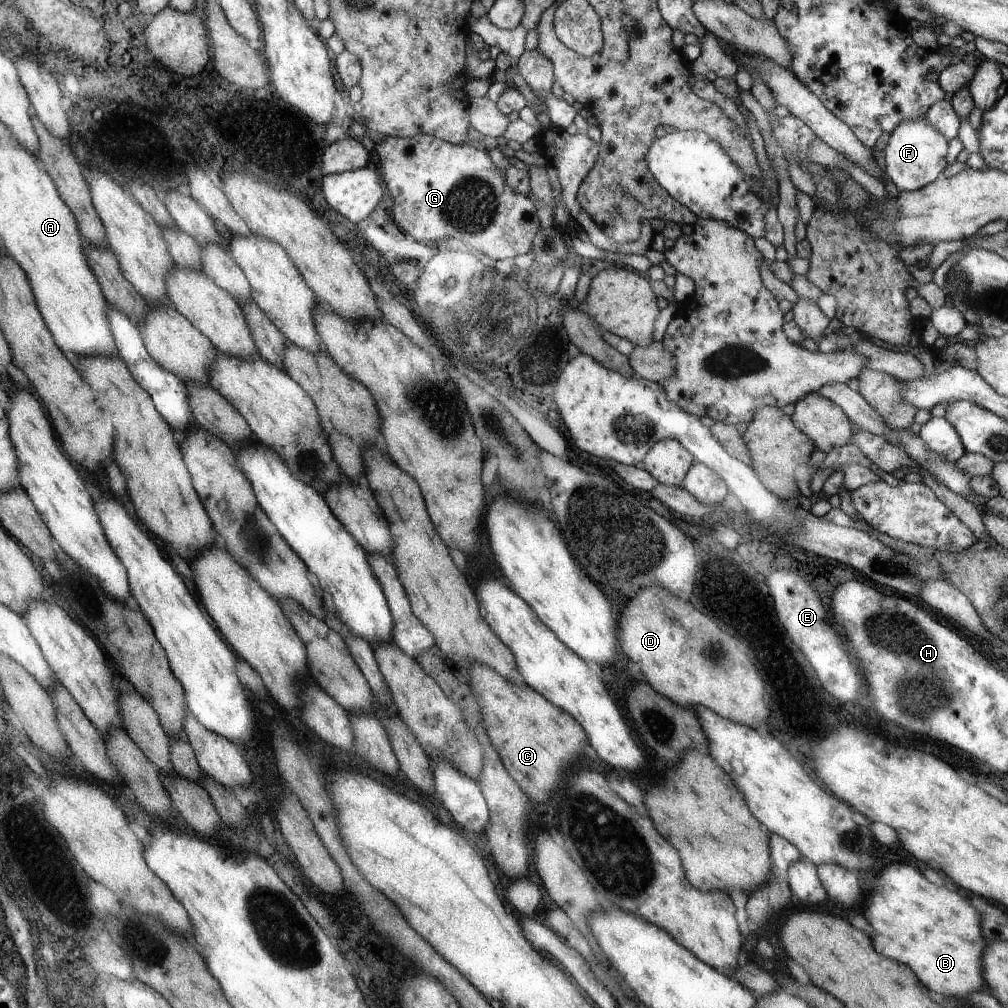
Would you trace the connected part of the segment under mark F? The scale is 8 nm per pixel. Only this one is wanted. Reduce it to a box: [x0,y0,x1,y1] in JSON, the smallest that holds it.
[884,115,950,191]

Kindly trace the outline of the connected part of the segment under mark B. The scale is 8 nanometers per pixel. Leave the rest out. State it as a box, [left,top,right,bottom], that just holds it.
[862,864,986,998]

